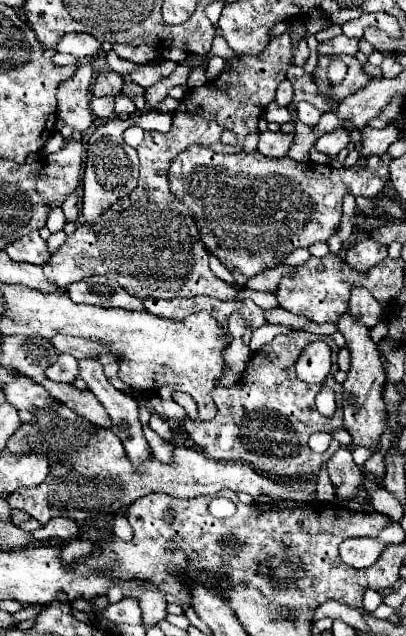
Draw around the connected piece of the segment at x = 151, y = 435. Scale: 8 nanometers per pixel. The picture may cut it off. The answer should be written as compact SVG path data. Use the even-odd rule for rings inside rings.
M144 427L144 435L146 435L148 443L152 445L152 453L154 453L154 455L162 455L162 457L164 457L164 455L170 455L170 453L168 453L168 443L164 443L150 427Z

